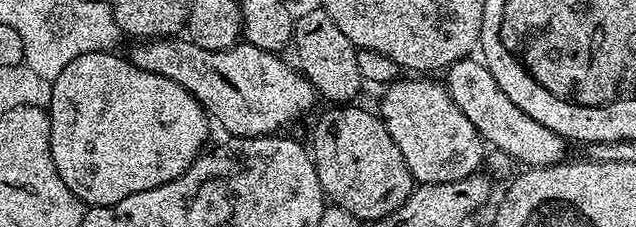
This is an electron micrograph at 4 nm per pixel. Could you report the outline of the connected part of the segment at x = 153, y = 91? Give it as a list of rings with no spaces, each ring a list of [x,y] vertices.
[[[112,51],[91,52],[79,55],[79,58],[75,58],[75,62],[67,63],[63,72],[51,81],[50,88],[53,89],[49,92],[49,104],[47,103],[49,125],[51,126],[51,138],[49,139],[51,158],[55,162],[55,170],[59,170],[59,178],[63,178],[63,182],[67,186],[67,190],[71,190],[71,194],[78,196],[85,205],[94,208],[123,202],[123,198],[131,198],[131,194],[139,194],[143,190],[155,190],[182,176],[191,167],[194,160],[202,155],[203,149],[206,147],[206,145],[204,146],[205,139],[209,136],[209,124],[211,125],[210,117],[202,108],[201,103],[190,92],[183,90],[183,86],[179,86],[179,82],[171,82],[171,78],[163,78],[159,74],[151,74],[147,70],[139,70],[139,66],[135,66],[132,60],[124,55],[121,55],[122,57],[113,55],[115,54]]]

